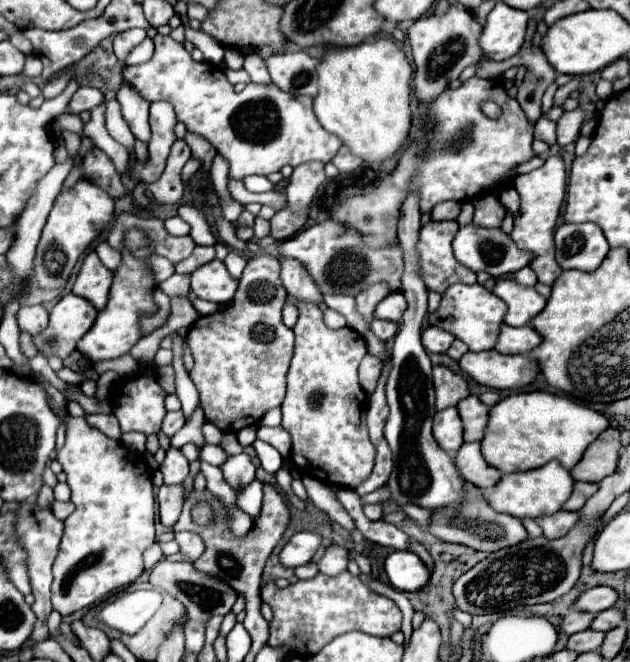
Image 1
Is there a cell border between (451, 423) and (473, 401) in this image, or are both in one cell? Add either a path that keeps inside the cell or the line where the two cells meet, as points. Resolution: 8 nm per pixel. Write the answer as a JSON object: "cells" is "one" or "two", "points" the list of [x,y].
{"cells":"two","points":[[456,407],[459,416],[462,420],[464,443]]}

